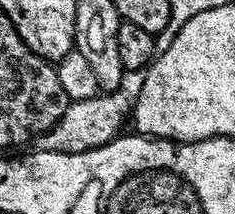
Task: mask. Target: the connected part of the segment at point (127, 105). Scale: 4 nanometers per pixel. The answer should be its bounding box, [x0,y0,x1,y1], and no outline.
[37,70,145,152]

